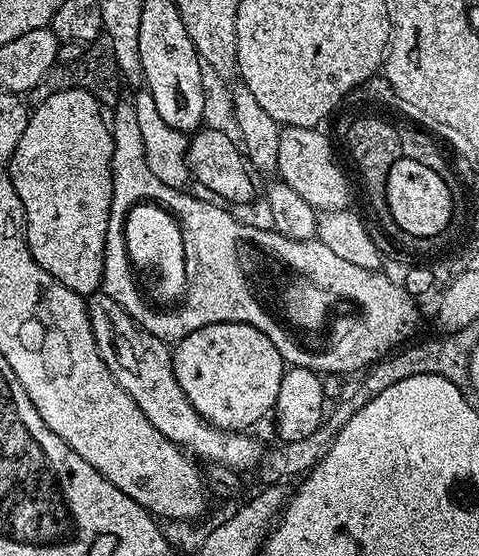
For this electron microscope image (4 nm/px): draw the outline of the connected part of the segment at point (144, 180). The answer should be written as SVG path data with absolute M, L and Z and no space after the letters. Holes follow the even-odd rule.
M122 101L112 108L111 130L113 204L109 214L109 236L105 242L101 285L104 294L119 301L119 305L123 305L123 309L127 309L129 316L140 327L147 329L147 333L176 345L183 337L195 333L195 329L203 329L212 323L246 323L265 334L271 345L279 349L286 364L316 371L325 377L349 375L352 371L364 372L410 338L408 335L417 323L413 316L415 303L396 282L393 284L387 276L377 271L359 269L359 265L351 265L351 261L343 261L343 257L335 257L335 253L331 253L331 249L316 238L290 237L274 229L260 231L249 223L240 223L231 212L224 211L229 209L220 202L208 198L196 199L188 195L188 190L163 185L163 181L159 181L159 177L147 169L145 146L139 133L139 117L132 102ZM157 211L169 219L177 218L181 239L193 246L193 259L197 262L197 272L185 291L185 300L178 307L173 299L163 300L161 307L153 307L149 300L149 219L155 218ZM337 299L350 299L361 310L353 319L353 339L336 339L333 335L317 339L321 330L328 325L329 310L336 305Z

